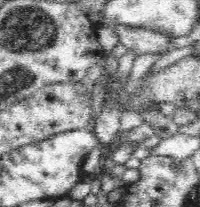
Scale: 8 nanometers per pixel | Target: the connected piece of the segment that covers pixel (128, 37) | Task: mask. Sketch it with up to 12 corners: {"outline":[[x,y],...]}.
{"outline":[[110,27],[136,55],[168,50],[170,38],[142,27]]}

